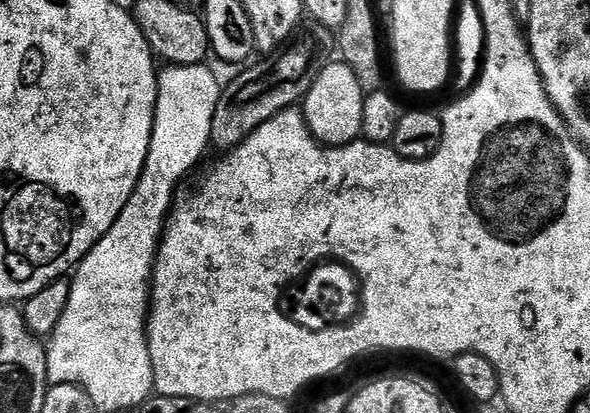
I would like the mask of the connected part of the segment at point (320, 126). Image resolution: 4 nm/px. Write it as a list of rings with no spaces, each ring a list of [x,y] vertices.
[[[345,63],[330,64],[323,64],[300,105],[302,112],[306,114],[306,125],[310,134],[327,147],[348,145],[362,137],[366,102],[362,85],[352,67]]]

